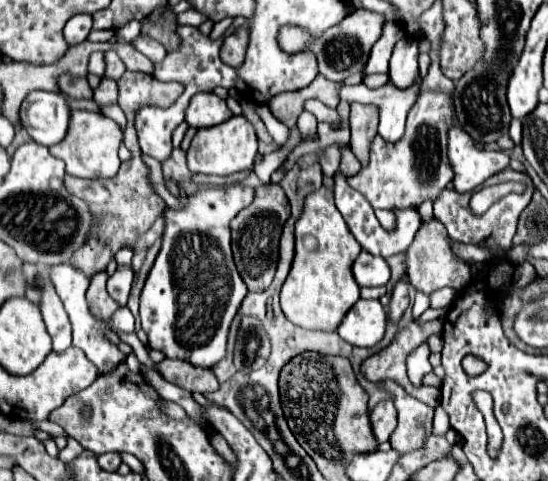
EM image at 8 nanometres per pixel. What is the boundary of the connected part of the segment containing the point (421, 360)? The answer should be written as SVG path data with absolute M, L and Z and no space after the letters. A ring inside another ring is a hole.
M424 342L422 346L418 346L410 358L408 358L408 372L410 372L410 382L414 386L420 386L422 384L422 378L426 372L432 372L432 366L428 362L428 356L430 356L430 348L428 344Z

